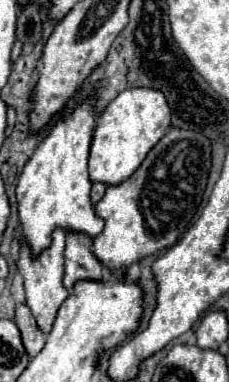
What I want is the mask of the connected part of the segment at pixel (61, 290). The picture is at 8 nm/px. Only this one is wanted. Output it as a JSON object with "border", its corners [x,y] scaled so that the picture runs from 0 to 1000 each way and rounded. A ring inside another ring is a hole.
{"border":[[[236,602],[227,639],[210,654],[192,654],[166,675],[140,675],[122,644],[87,644],[87,681],[79,707],[105,723],[105,759],[114,759],[114,796],[140,812],[157,848],[175,864],[210,880],[227,864],[227,827],[245,827],[262,796],[297,780],[297,759],[271,743],[279,723],[279,644],[288,644],[288,613],[271,602]]]}

